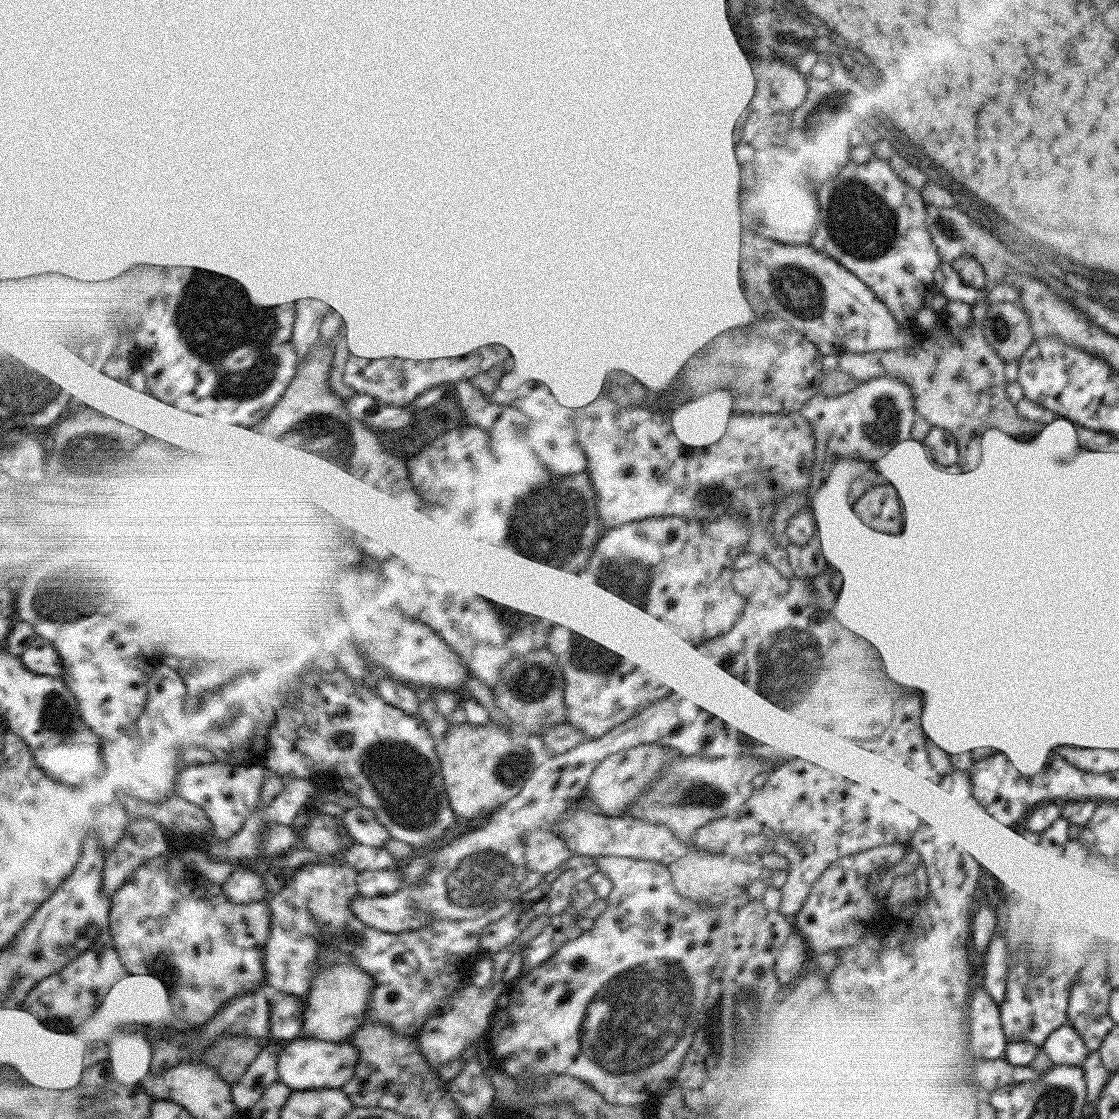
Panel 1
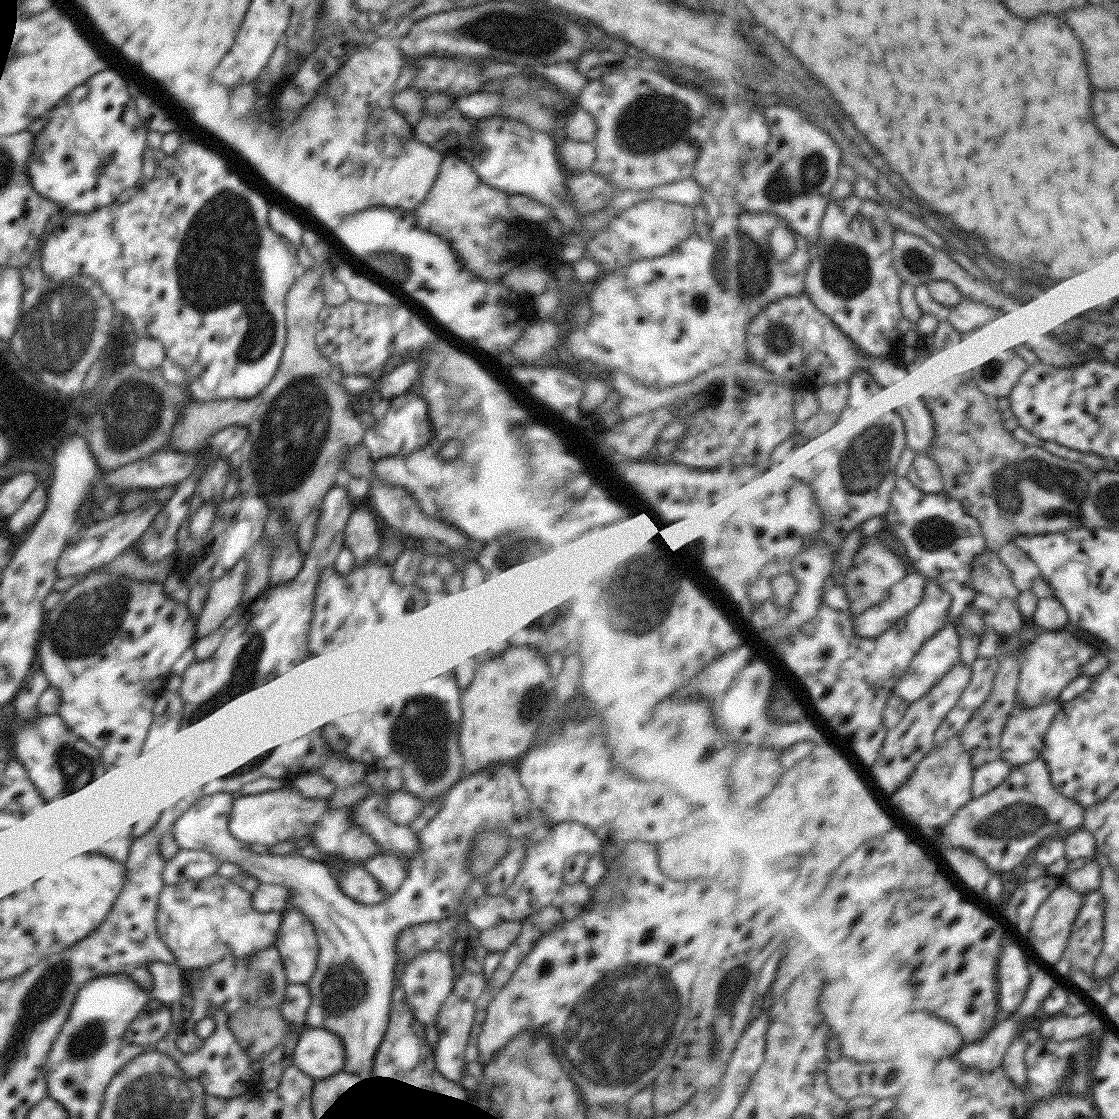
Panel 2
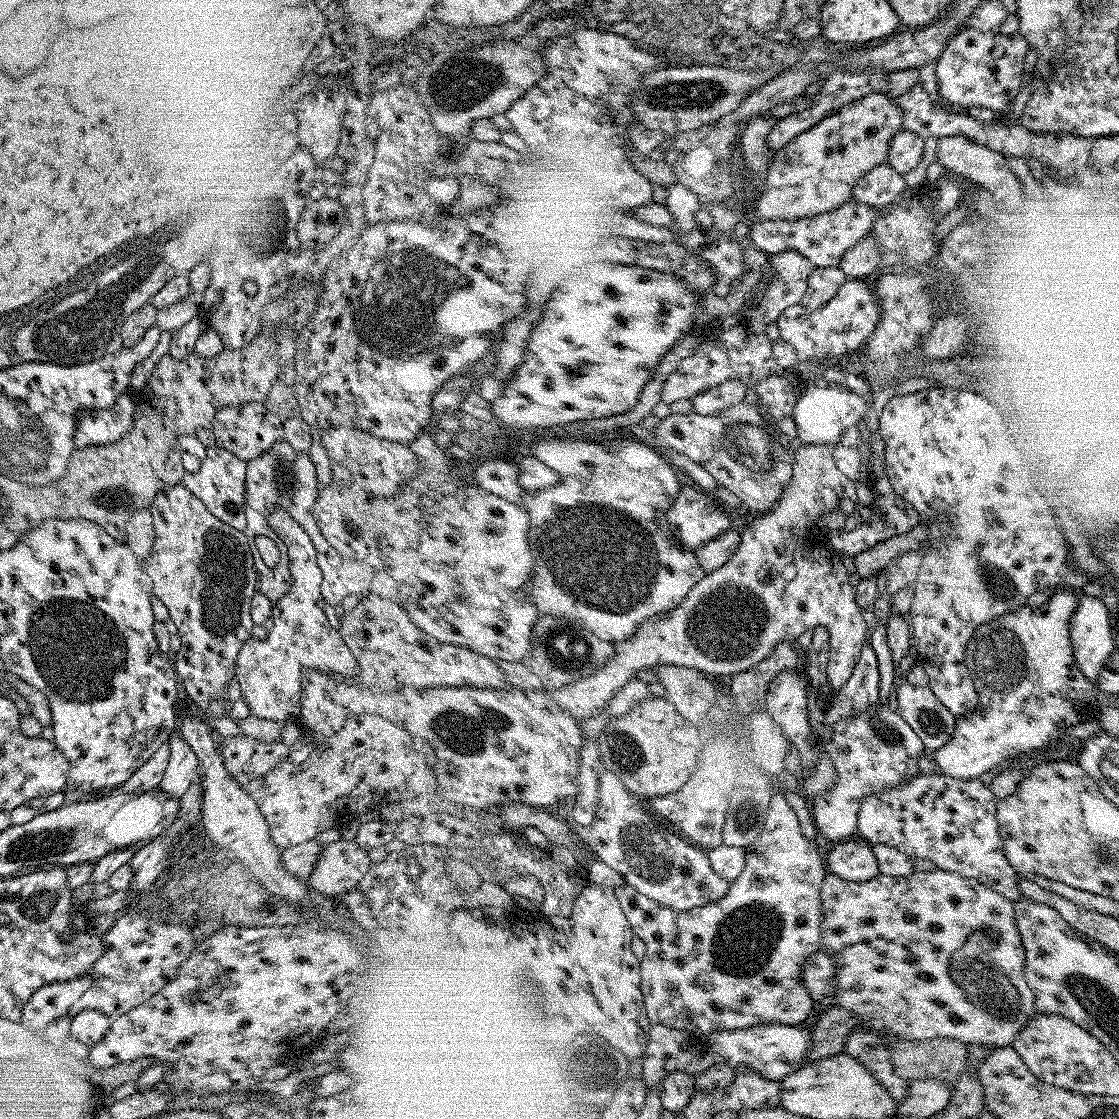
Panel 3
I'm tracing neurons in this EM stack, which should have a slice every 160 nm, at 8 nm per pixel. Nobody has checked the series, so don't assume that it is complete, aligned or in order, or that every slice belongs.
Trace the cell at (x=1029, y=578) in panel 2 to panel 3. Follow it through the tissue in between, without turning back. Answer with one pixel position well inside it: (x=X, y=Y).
(x=139, y=535)

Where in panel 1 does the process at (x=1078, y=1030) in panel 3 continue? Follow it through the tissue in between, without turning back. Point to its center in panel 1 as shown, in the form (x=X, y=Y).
(x=103, y=1103)

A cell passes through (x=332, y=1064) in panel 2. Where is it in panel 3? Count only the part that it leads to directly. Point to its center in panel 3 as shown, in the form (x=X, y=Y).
(x=778, y=1049)

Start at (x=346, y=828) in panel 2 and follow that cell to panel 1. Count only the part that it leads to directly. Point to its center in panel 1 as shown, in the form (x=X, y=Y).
(x=218, y=794)

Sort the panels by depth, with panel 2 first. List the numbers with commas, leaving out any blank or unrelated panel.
2, 1, 3

